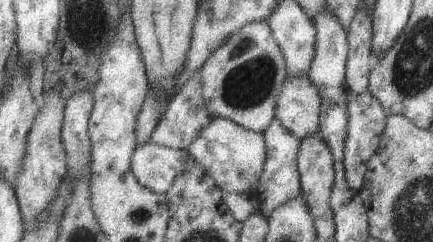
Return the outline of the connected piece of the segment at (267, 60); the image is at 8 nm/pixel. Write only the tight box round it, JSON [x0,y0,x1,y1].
[202,22,288,133]

